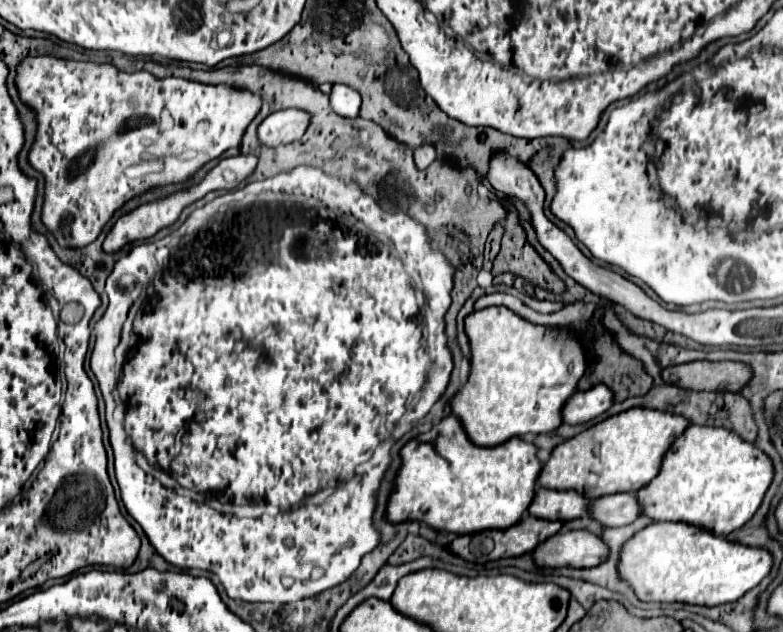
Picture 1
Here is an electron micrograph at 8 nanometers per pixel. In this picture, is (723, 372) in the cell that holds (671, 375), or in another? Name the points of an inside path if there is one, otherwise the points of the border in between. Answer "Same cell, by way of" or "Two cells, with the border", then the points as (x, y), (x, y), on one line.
Same cell, by way of (697, 372)

